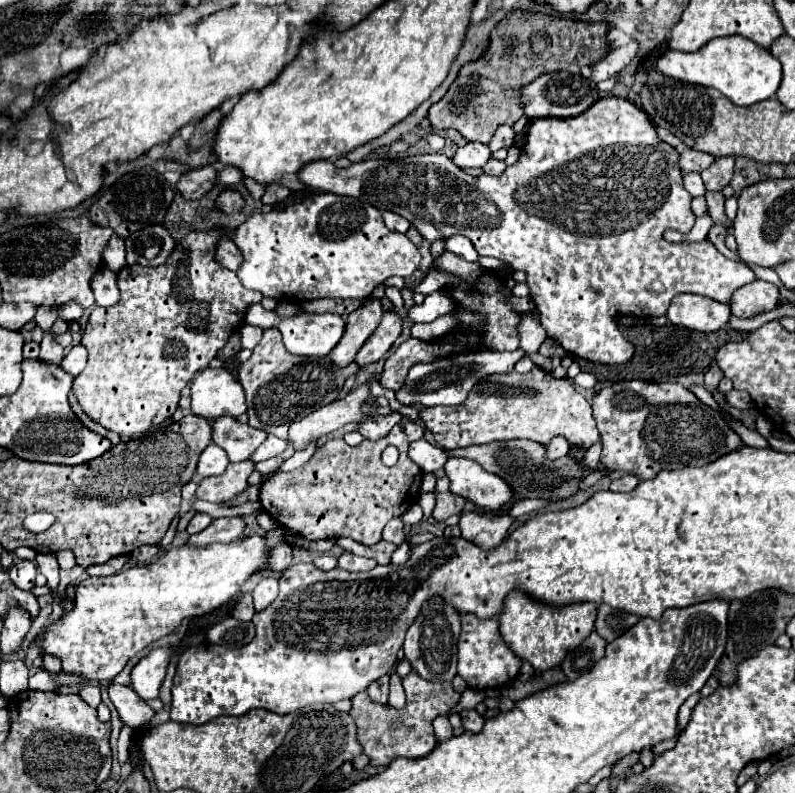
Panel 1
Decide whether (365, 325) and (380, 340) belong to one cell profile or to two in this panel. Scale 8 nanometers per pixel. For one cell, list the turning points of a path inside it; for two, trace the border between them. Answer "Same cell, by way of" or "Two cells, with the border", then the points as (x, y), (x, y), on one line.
Two cells, with the border (354, 362), (363, 343), (373, 335), (375, 329), (379, 326), (386, 308)

